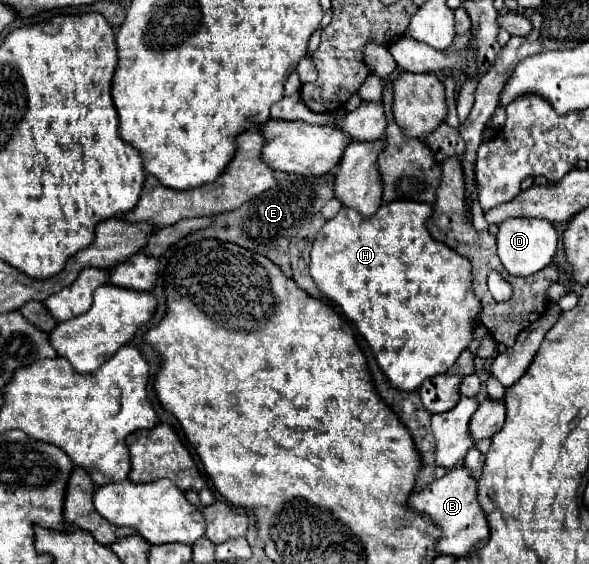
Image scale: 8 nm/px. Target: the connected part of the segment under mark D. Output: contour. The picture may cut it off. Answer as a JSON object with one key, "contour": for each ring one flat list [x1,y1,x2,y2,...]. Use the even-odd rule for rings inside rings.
{"contour":[[506,219,498,231,498,255,510,275,532,275,550,265,558,249,556,227,546,219]]}

